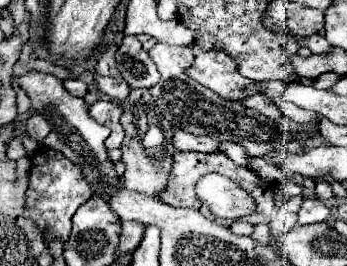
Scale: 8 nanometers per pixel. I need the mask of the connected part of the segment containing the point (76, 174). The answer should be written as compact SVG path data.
M46 146L38 148L32 156L32 170L30 170L30 190L26 194L28 198L28 210L26 216L34 218L42 232L48 228L54 234L60 234L62 240L68 238L72 228L72 216L78 206L82 206L92 196L92 190L88 182L82 176L82 170L78 164L70 162L62 152L50 150Z

